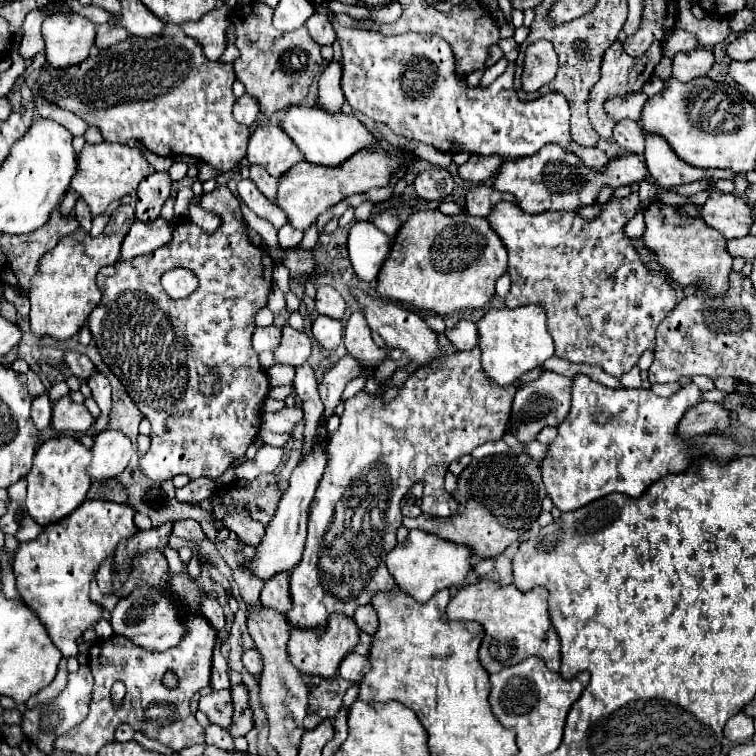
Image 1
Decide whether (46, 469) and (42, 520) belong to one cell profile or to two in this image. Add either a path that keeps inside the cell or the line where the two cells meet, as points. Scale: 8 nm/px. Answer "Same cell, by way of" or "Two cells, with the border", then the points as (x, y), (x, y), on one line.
Same cell, by way of (45, 490)

